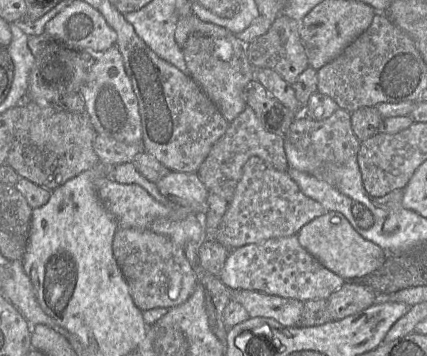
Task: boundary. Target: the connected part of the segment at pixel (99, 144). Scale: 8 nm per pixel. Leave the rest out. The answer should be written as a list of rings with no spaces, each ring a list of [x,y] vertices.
[[[98,135],[94,140],[94,151],[100,162],[109,166],[116,166],[133,162],[135,157],[144,151],[141,143],[125,143],[112,137]]]

